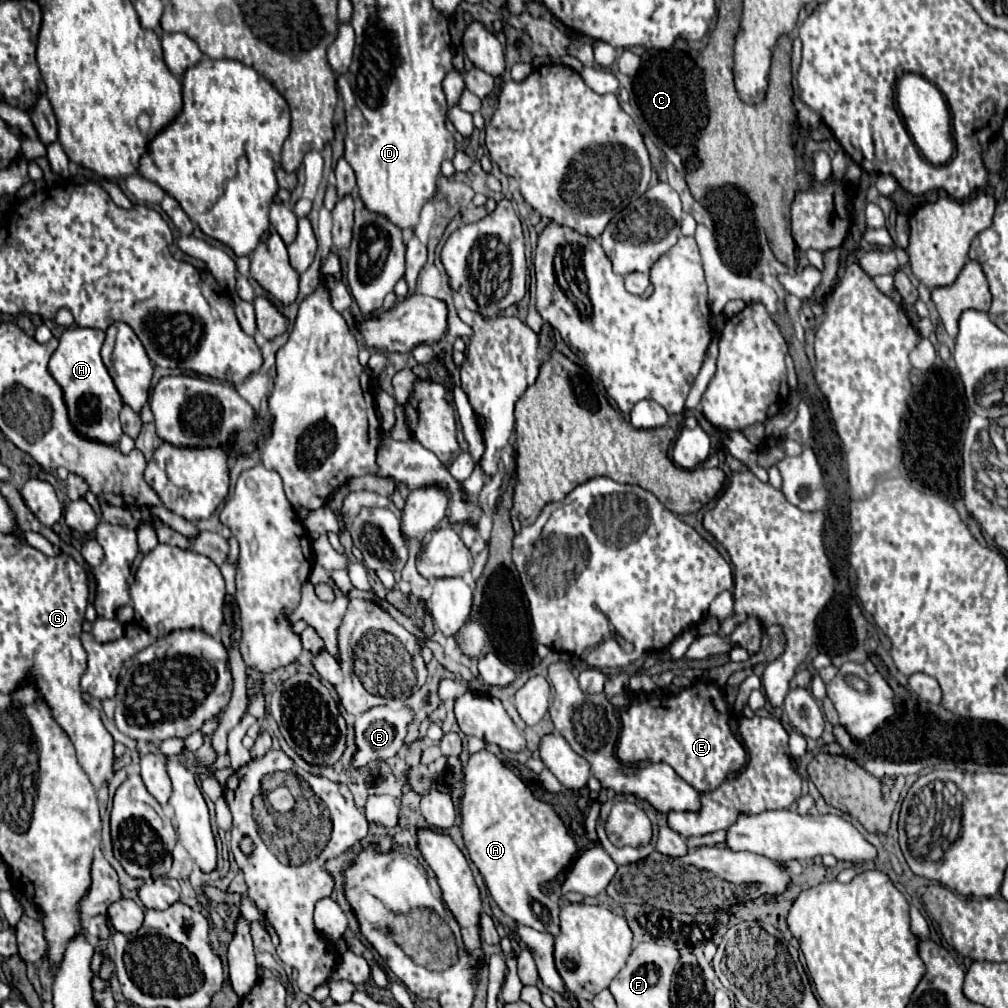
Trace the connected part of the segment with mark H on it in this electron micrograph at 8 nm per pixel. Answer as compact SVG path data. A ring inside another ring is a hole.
M78 325L68 327L60 337L58 349L50 357L48 371L64 389L64 401L68 405L68 413L76 429L86 433L86 437L104 441L108 445L116 445L122 435L122 427L118 421L118 413L122 409L122 397L100 357L100 347L104 343L104 337L106 333L100 329L78 327Z

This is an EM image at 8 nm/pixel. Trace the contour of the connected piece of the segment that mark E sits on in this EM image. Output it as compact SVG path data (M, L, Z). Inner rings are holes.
M696 683L692 687L682 689L678 695L662 695L662 693L630 693L632 705L622 713L622 733L618 741L616 755L624 763L640 763L640 761L664 761L668 763L686 783L690 783L696 791L712 791L716 789L730 773L738 773L746 763L746 751L736 735L730 731L728 723L728 705L724 693L714 683Z

